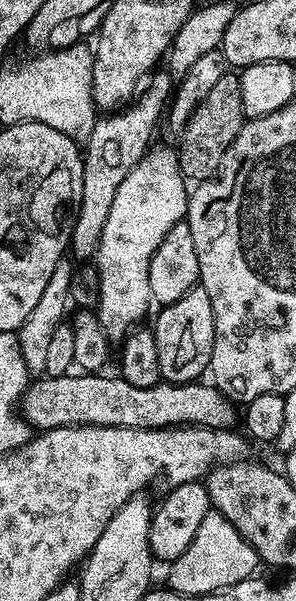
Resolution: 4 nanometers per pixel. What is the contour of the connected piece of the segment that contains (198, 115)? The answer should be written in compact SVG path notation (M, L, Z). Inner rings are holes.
M228 71L217 79L216 85L205 95L202 103L195 108L191 119L183 126L181 141L177 144L179 169L186 180L193 183L208 181L222 168L223 155L237 139L245 118L241 107L241 83L239 73Z

